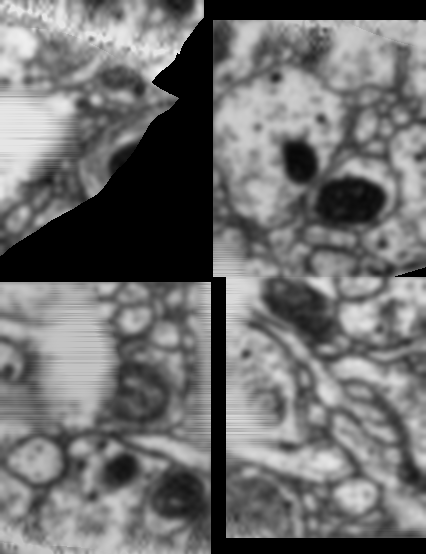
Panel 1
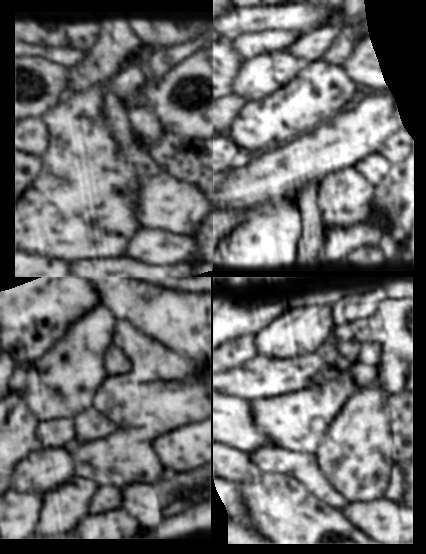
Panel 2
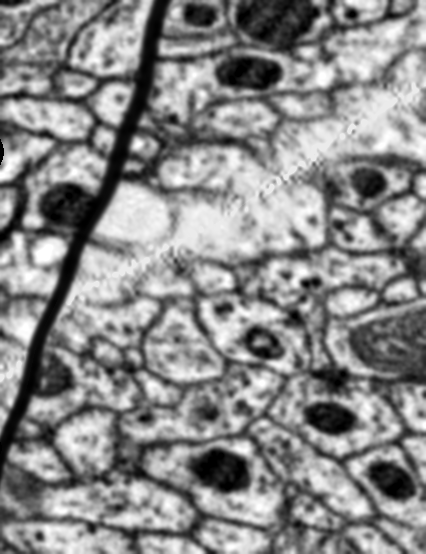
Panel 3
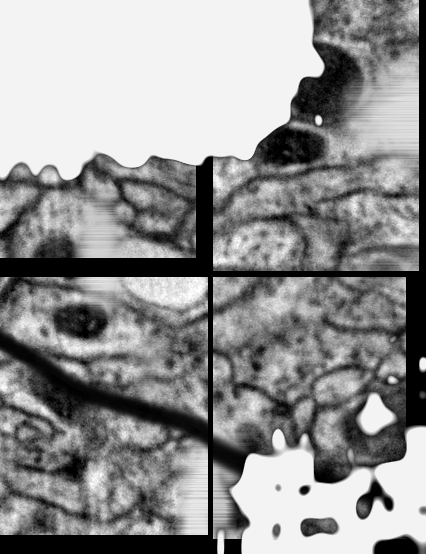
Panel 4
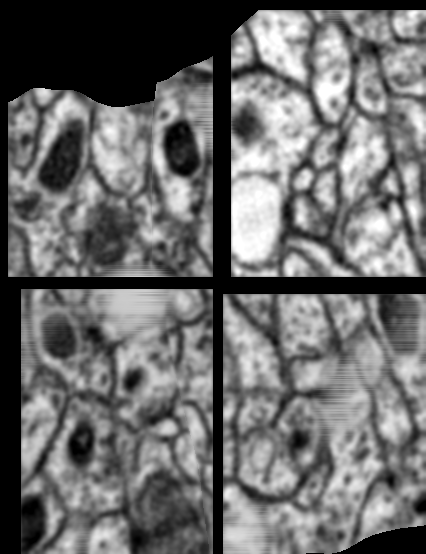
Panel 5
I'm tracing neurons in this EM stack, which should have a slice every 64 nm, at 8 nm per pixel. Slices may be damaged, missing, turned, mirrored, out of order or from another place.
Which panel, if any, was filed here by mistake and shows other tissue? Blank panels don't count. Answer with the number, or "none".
1

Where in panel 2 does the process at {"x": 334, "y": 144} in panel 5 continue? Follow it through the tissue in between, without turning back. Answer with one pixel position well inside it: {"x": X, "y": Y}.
{"x": 64, "y": 507}

